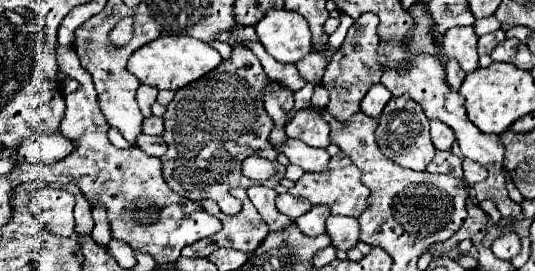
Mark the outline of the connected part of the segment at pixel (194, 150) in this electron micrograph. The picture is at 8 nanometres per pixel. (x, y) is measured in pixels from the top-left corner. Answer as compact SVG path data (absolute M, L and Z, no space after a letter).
M233 46L233 52L227 60L223 60L215 70L205 74L203 78L179 88L175 92L175 98L167 106L167 112L163 114L165 120L165 132L163 140L167 142L169 150L165 156L161 156L163 162L163 178L177 194L191 198L191 200L205 200L211 198L219 206L227 208L227 194L231 188L251 188L257 182L249 180L241 172L241 164L247 156L265 156L267 160L275 160L275 152L267 140L269 132L273 130L273 120L265 112L263 106L263 94L267 92L269 78L257 60L257 56L247 46Z

